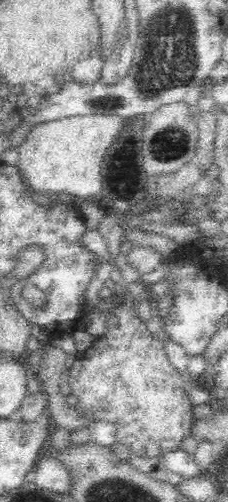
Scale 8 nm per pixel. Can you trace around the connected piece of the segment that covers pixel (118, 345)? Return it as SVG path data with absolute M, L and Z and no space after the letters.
M122 282L122 287L126 289L124 294L116 295L114 302L109 299L108 301L102 302L101 306L95 311L96 314L100 314L105 319L106 330L101 336L96 336L94 342L92 342L92 346L86 351L78 354L75 358L72 366L70 366L70 369L67 372L64 388L69 393L76 395L76 398L78 398L78 409L86 414L86 416L90 417L92 421L108 421L113 425L116 425L115 442L125 444L128 448L128 452L140 456L163 457L166 452L178 450L185 438L191 436L192 424L194 424L195 421L193 404L191 403L190 395L187 394L187 385L182 379L181 372L170 363L170 360L164 351L163 342L148 330L146 321L141 320L138 317L138 304L136 305L136 298L128 291L128 285Z

